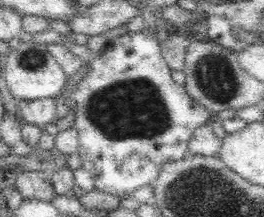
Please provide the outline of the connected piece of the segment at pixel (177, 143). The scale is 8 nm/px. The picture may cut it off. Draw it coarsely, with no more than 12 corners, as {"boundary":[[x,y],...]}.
{"boundary":[[156,30],[98,53],[72,95],[82,167],[120,199],[211,115]]}

